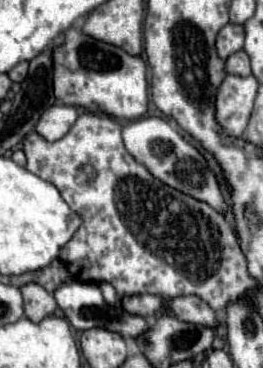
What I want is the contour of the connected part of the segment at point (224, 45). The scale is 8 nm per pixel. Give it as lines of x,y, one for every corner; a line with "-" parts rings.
228,23
226,27
220,29
216,49
222,59
228,59
232,53
240,51
242,47
244,47
244,27
242,25

